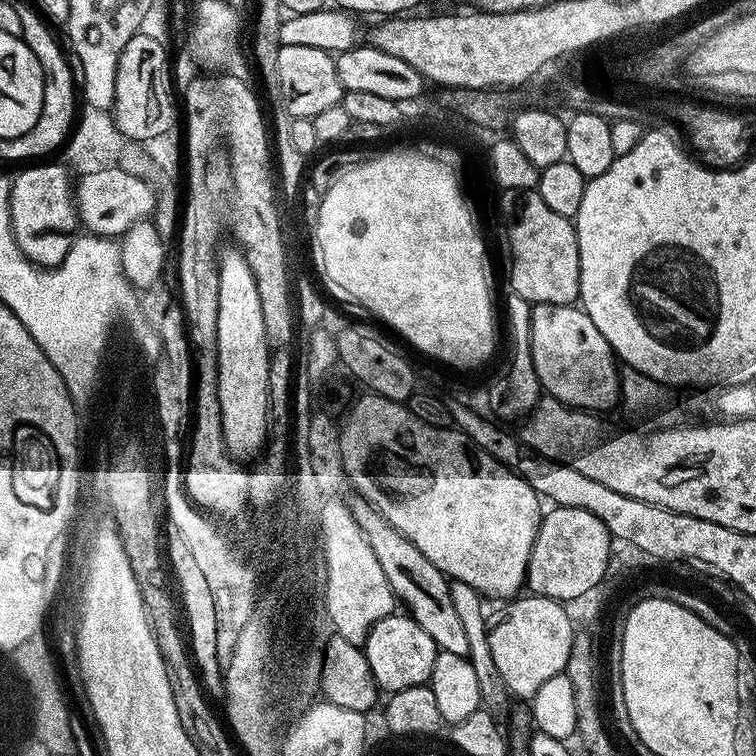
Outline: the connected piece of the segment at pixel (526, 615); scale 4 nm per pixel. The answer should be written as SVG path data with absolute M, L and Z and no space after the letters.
M520 594L503 605L497 620L491 621L488 629L490 642L490 655L494 658L494 666L498 666L498 674L507 686L513 697L524 696L530 698L538 694L539 688L549 678L554 678L552 673L552 600L545 596L535 594Z

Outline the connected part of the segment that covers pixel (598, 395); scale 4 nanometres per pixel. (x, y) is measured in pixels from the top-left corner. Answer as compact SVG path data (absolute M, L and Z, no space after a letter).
M534 304L531 305L530 318L530 350L534 370L540 379L541 389L547 395L561 400L569 408L591 410L603 413L603 408L612 408L620 400L620 372L617 357L612 347L602 338L602 330L594 326L594 322L584 313L583 307L570 304Z

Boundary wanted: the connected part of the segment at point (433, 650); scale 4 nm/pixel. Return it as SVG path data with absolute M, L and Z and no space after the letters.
M393 614L382 618L363 642L364 657L376 679L377 689L391 694L406 690L410 686L428 684L434 670L434 658L438 651L434 638L418 626L418 622L407 614Z

